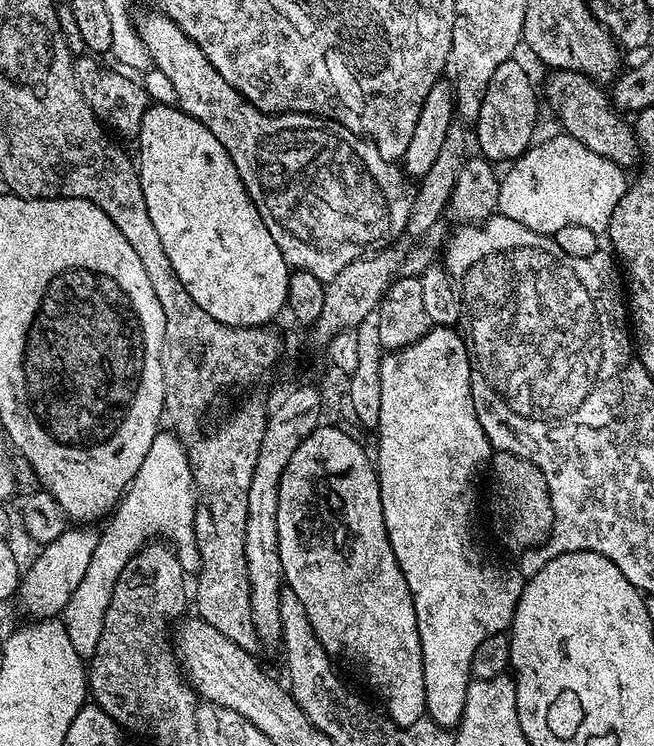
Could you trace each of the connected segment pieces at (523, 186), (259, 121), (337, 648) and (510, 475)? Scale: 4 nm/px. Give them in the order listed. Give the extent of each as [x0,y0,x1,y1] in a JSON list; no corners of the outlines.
[[496,135,630,234],[134,10,410,283],[276,428,425,730],[488,452,552,554]]

